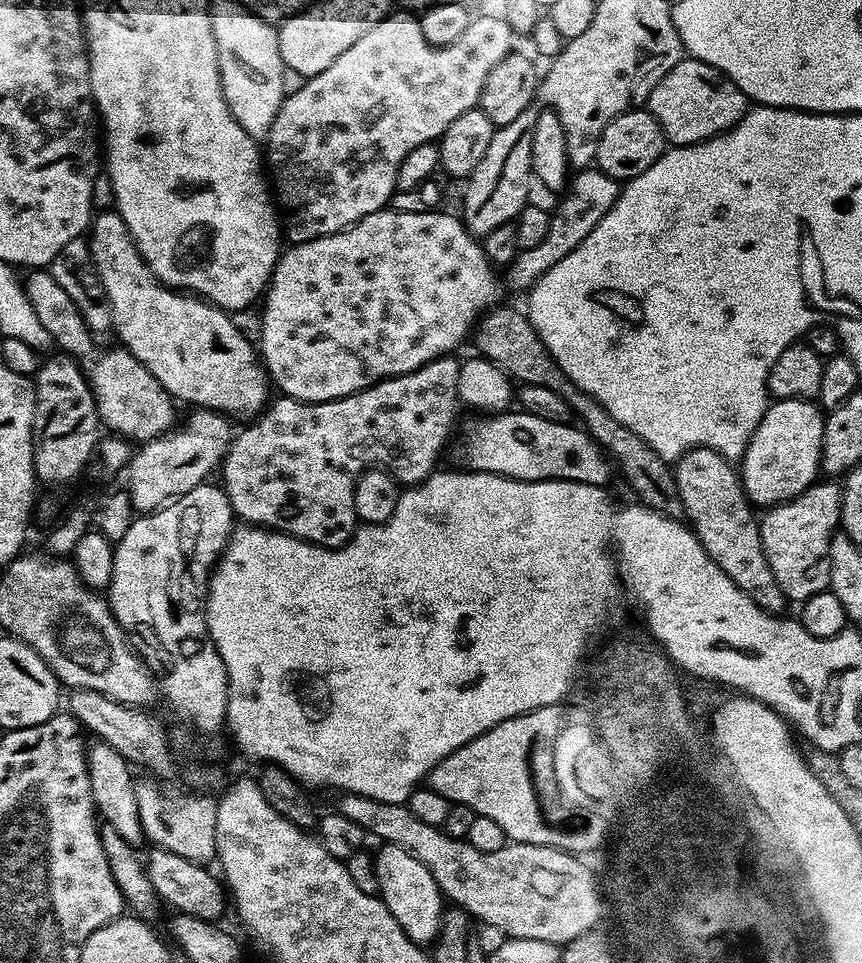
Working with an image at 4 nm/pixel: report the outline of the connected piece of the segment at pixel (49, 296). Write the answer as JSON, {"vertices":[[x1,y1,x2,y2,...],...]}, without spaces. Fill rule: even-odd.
{"vertices":[[29,271,22,283,24,292,34,306,34,314,38,314,38,322,46,326,46,334,50,334,55,347,61,353,71,356,87,375,101,425,109,433,129,442,145,442,177,427,177,401,160,385,158,378,154,378,154,374,150,374,150,370,146,370,146,366,134,358,134,354,130,354,123,346,115,346,96,356,96,344,92,341,95,340,94,334,86,326,70,294,66,294,66,290,54,282,51,271]]}

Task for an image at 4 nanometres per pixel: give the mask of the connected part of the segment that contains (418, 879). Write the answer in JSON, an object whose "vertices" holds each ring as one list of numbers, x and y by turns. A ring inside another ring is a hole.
{"vertices":[[381,843,379,847,374,852,374,859,380,899,414,943,431,945,440,935,440,922,446,911,446,901,440,894,440,887,434,882,430,870,426,870,426,866,422,866,422,862,418,862,412,852,407,852,397,844]]}

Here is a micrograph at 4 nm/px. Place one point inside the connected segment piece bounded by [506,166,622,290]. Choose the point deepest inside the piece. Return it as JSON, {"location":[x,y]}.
{"location":[590,194]}

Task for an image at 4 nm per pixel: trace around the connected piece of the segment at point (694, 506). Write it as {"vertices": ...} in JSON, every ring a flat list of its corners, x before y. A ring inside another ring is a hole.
{"vertices":[[691,448,675,461,674,475,683,511,686,516,688,512,687,519,690,521,690,527,709,558,728,575,736,589,745,592,759,608,773,614,783,613,786,597,776,584,774,574,770,570,770,562,766,562,766,554,762,550,760,541,760,525,754,516,752,520,754,508,744,492,744,483,741,482,740,473,734,467,733,461,727,460,725,456,709,448]]}

